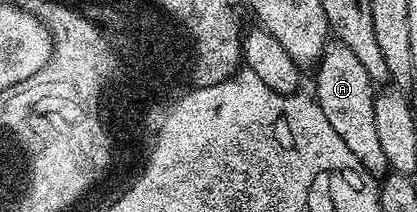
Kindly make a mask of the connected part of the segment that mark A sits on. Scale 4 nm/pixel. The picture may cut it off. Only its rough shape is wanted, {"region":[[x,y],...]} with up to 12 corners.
{"region":[[350,47],[316,62],[317,105],[370,175],[389,169],[375,82]]}

